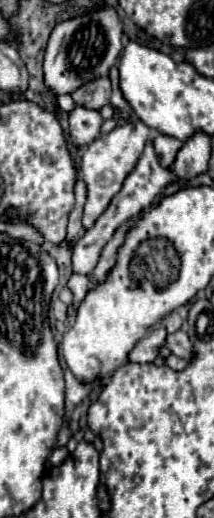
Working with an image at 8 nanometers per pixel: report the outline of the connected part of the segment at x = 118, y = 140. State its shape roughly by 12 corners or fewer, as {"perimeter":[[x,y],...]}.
{"perimeter":[[142,121],[98,137],[82,155],[84,229],[136,167],[150,129]]}

